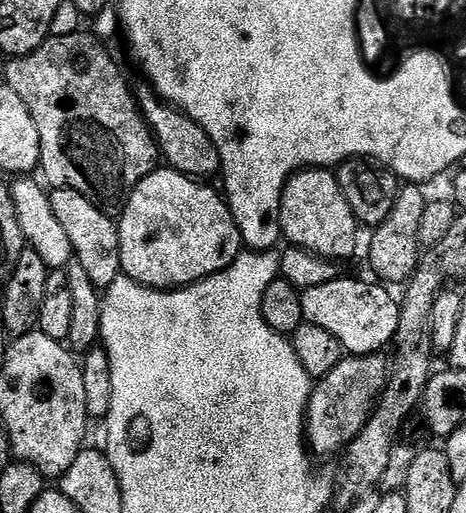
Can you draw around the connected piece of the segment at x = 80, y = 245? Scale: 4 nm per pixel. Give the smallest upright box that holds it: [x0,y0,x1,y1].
[49,189,122,289]

